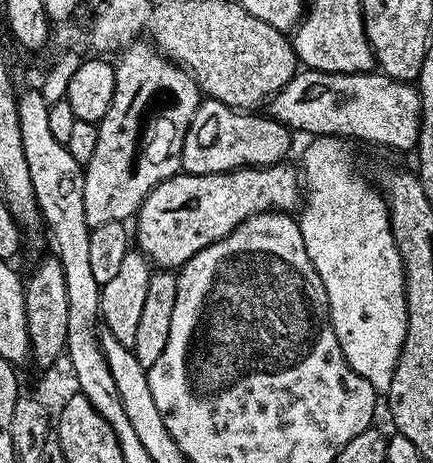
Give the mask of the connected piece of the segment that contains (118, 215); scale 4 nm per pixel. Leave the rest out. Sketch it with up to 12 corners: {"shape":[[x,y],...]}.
{"shape":[[148,41],[115,62],[83,167],[91,228],[181,170],[203,101]]}

